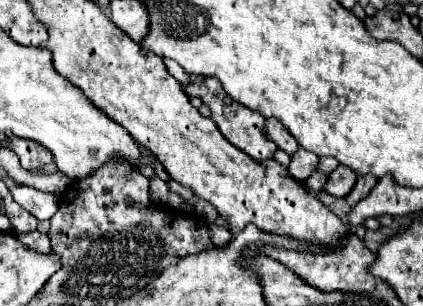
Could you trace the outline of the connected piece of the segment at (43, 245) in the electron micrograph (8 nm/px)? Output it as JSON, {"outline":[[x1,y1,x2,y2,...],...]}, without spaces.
{"outline":[[40,231,18,233,16,239,18,239,24,247,28,247,28,249,32,249,32,251,36,251,36,253,44,253,44,255,52,253,52,247,50,247,50,239,48,239,48,235,40,233]]}

